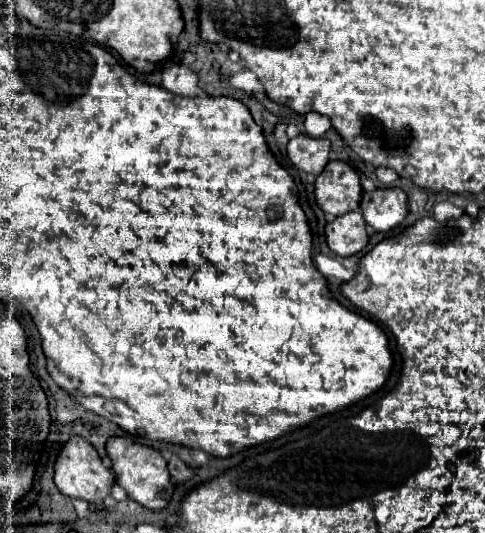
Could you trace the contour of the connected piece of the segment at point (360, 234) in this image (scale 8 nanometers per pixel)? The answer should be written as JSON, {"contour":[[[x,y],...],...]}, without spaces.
{"contour":[[[350,212],[338,216],[332,224],[326,226],[326,242],[330,250],[338,256],[354,256],[368,244],[366,222],[360,212]]]}

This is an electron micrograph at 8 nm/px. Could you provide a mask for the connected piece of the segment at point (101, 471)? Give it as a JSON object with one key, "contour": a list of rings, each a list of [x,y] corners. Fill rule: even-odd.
{"contour":[[[72,436],[56,460],[54,482],[64,496],[80,498],[80,500],[100,506],[110,496],[110,488],[114,484],[114,474],[110,472],[110,468],[106,468],[102,464],[102,458],[98,456],[98,452],[82,436]]]}

